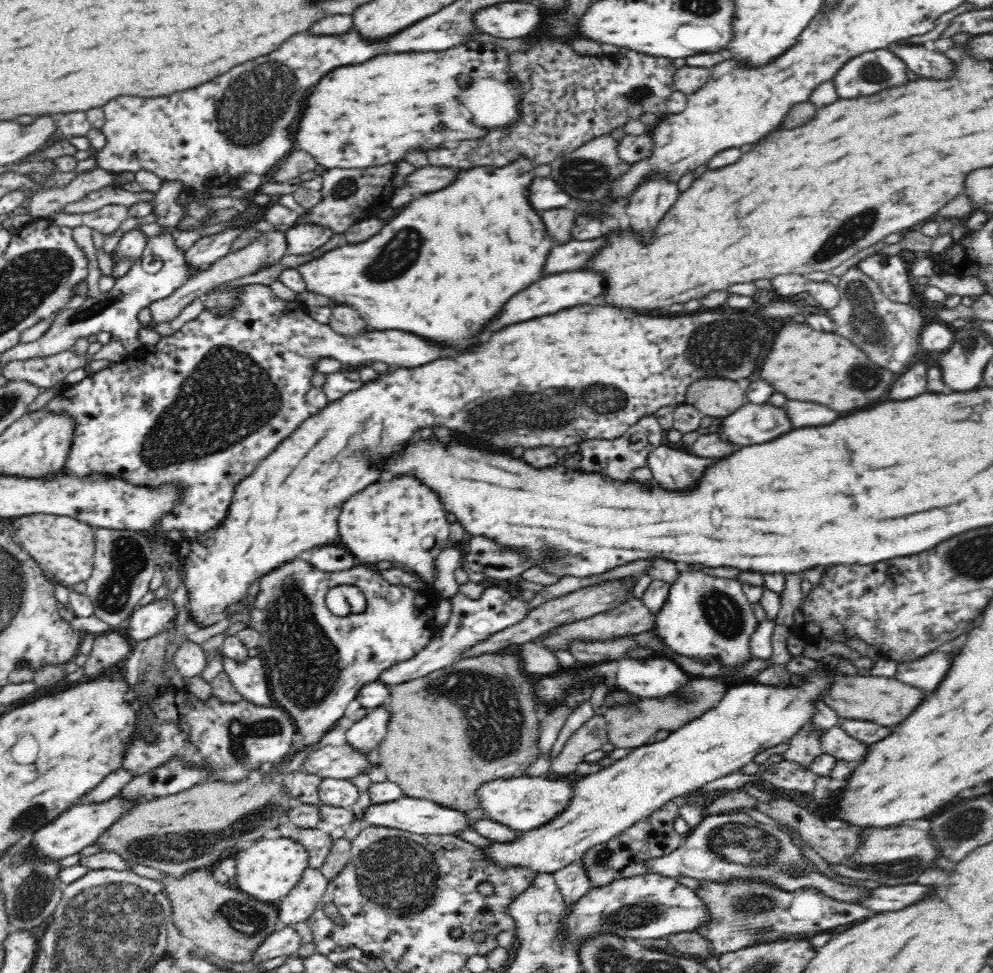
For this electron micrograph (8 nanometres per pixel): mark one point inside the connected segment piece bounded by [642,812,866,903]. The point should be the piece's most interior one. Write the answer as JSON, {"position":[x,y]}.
{"position":[721,848]}

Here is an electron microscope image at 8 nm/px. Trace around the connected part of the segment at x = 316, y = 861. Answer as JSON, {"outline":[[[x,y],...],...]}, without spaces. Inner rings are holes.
{"outline":[[[284,824],[276,826],[279,837],[294,839],[308,851],[308,866],[319,869],[330,852],[333,839],[318,828],[290,828]]]}

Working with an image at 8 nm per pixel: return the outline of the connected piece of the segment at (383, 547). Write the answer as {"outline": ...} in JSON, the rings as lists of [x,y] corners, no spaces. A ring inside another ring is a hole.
{"outline":[[[400,476],[400,478],[392,478],[388,482],[378,482],[378,484],[364,488],[358,494],[354,494],[344,504],[342,514],[338,518],[338,526],[340,526],[342,544],[360,562],[382,562],[382,560],[400,562],[400,564],[410,566],[420,577],[420,581],[431,584],[436,576],[436,556],[442,552],[442,548],[450,546],[450,542],[448,542],[450,522],[446,520],[446,510],[442,508],[440,498],[428,486],[424,486],[418,478],[412,478],[412,476]]]}

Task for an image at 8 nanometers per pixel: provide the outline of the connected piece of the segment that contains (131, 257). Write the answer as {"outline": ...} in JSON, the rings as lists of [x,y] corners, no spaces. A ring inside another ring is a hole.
{"outline":[[[138,228],[131,229],[122,236],[119,248],[115,250],[115,254],[117,255],[113,258],[115,261],[114,277],[124,276],[134,262],[142,256],[147,238],[148,236]]]}

